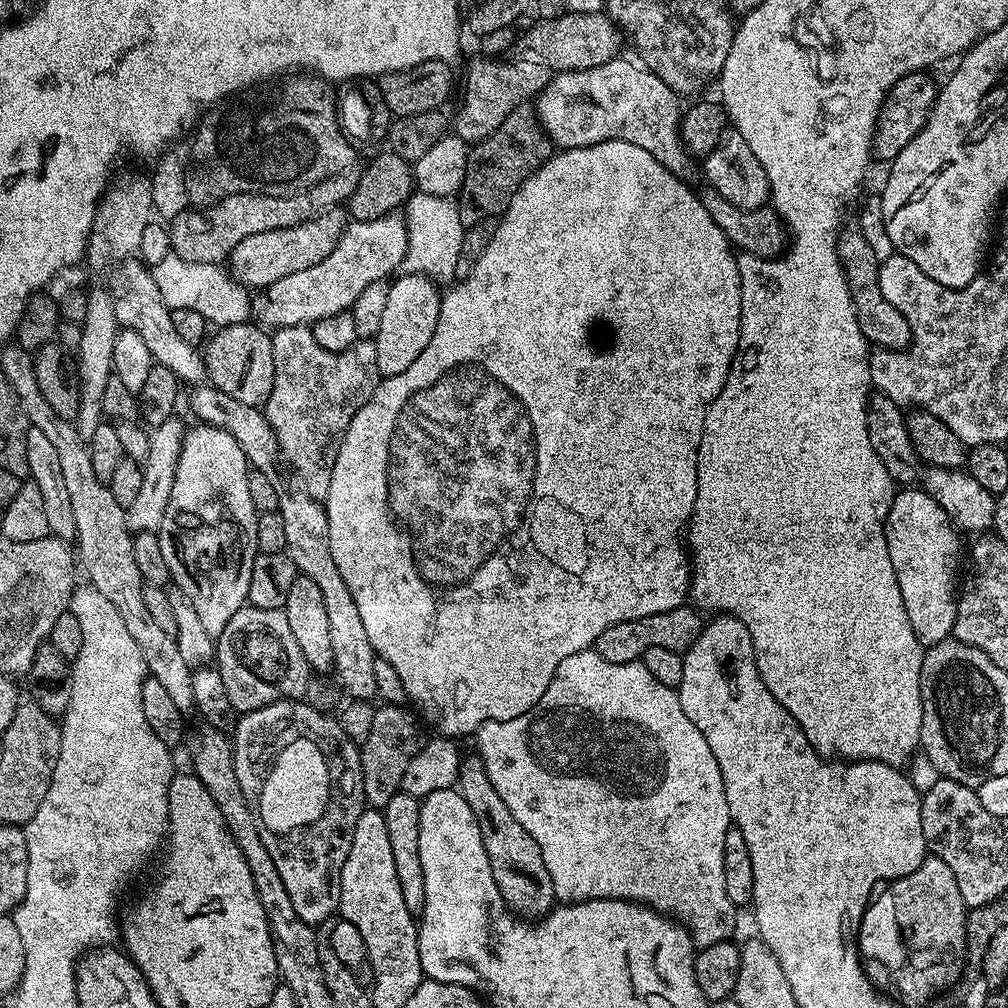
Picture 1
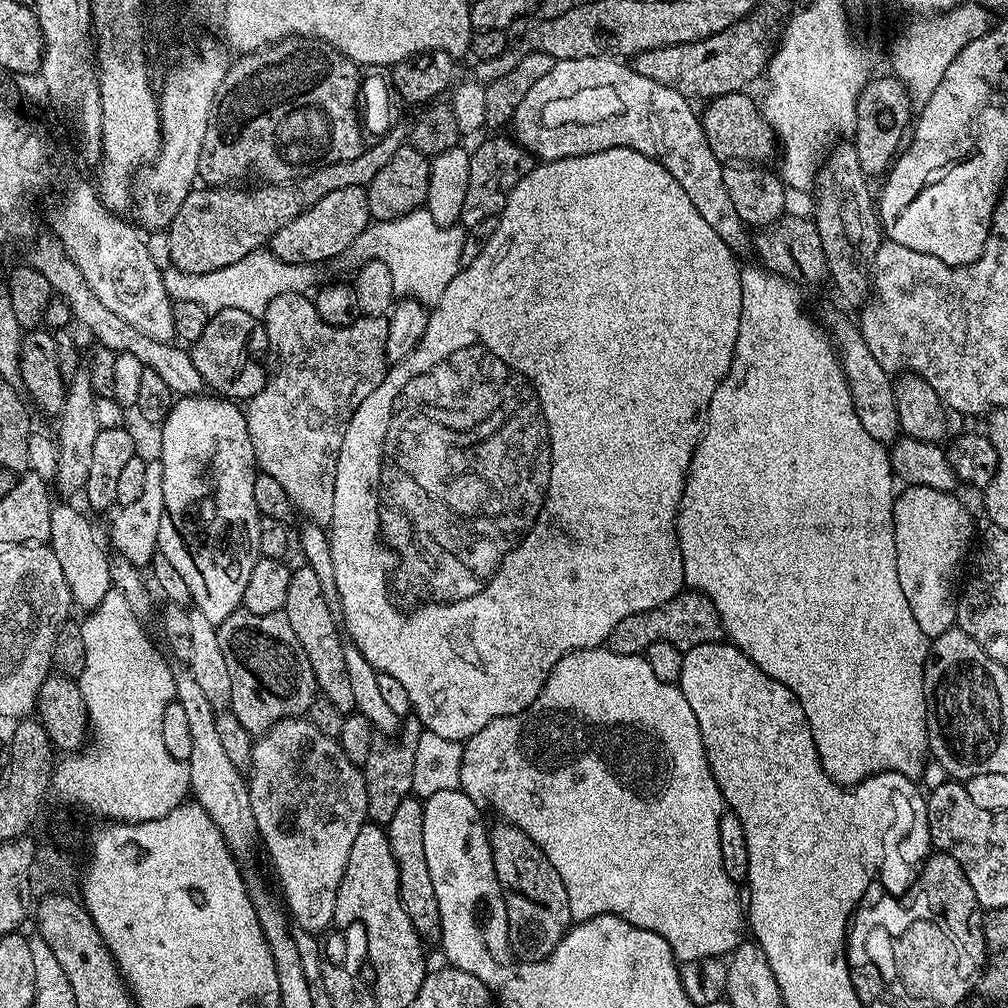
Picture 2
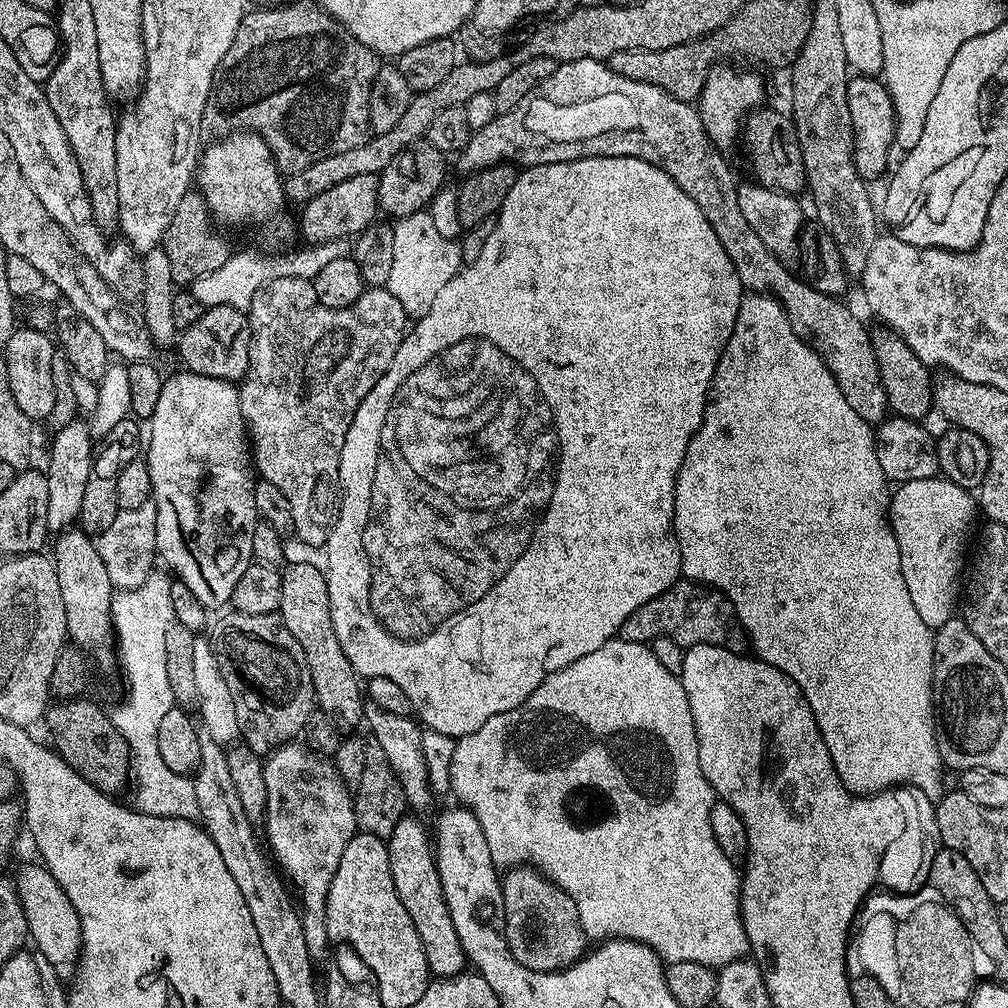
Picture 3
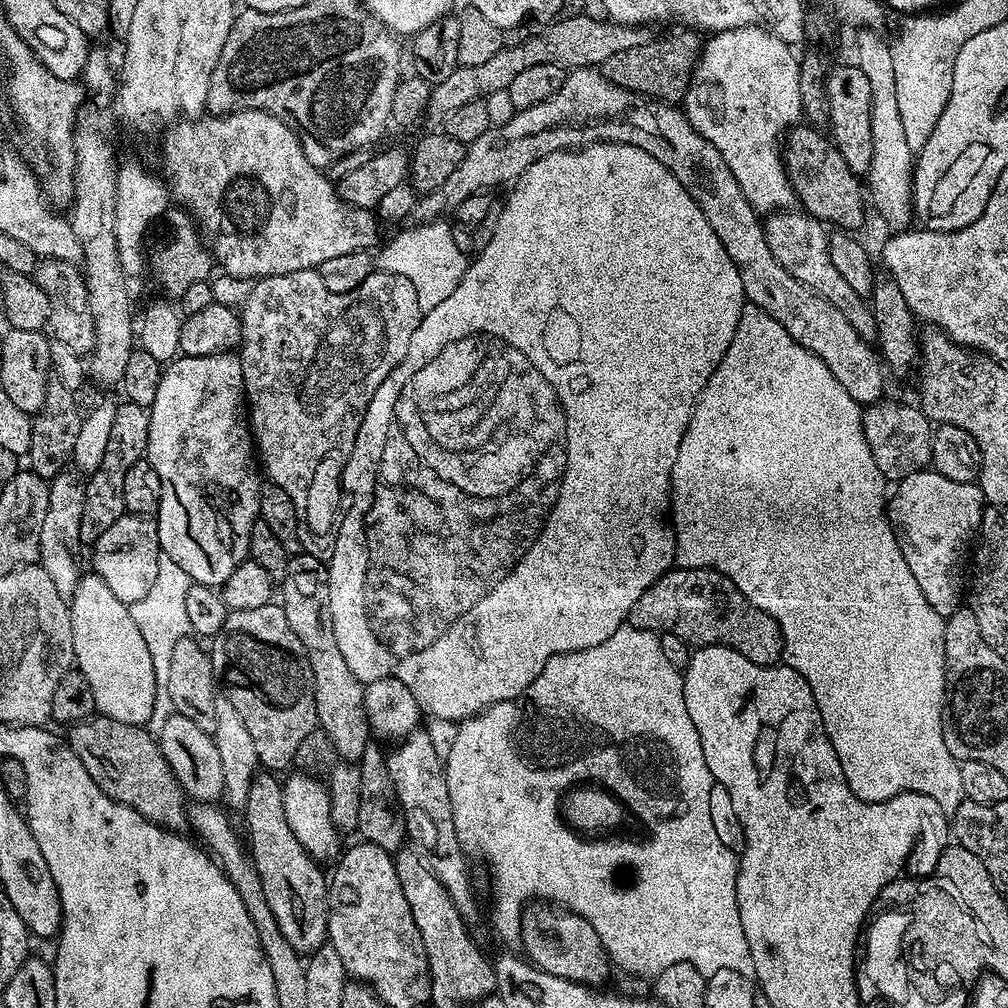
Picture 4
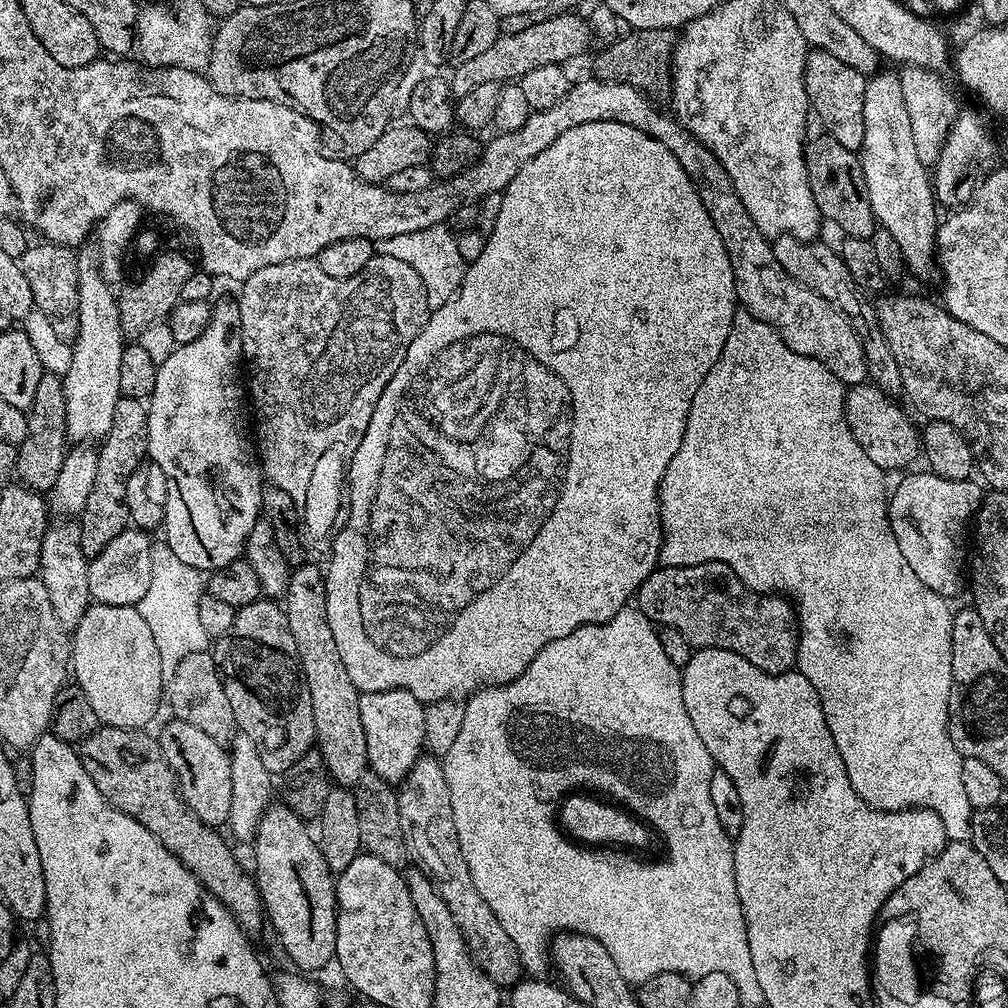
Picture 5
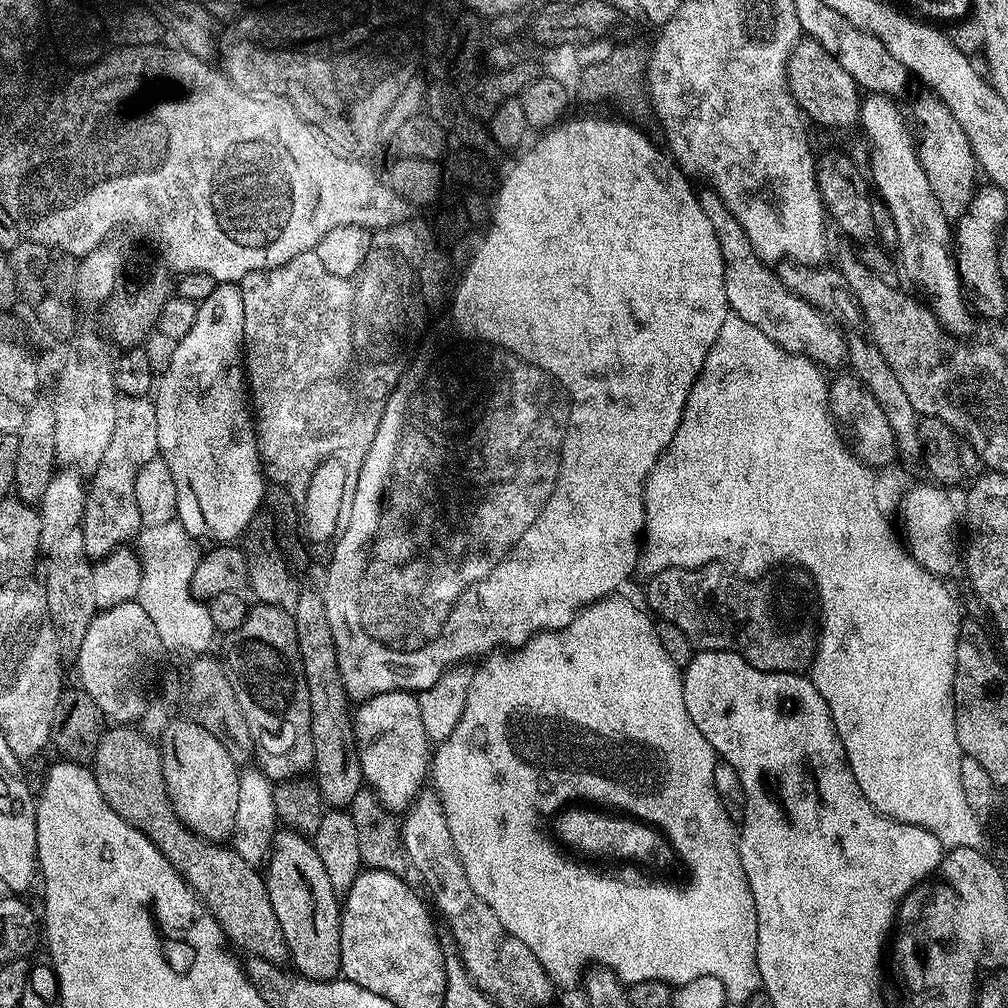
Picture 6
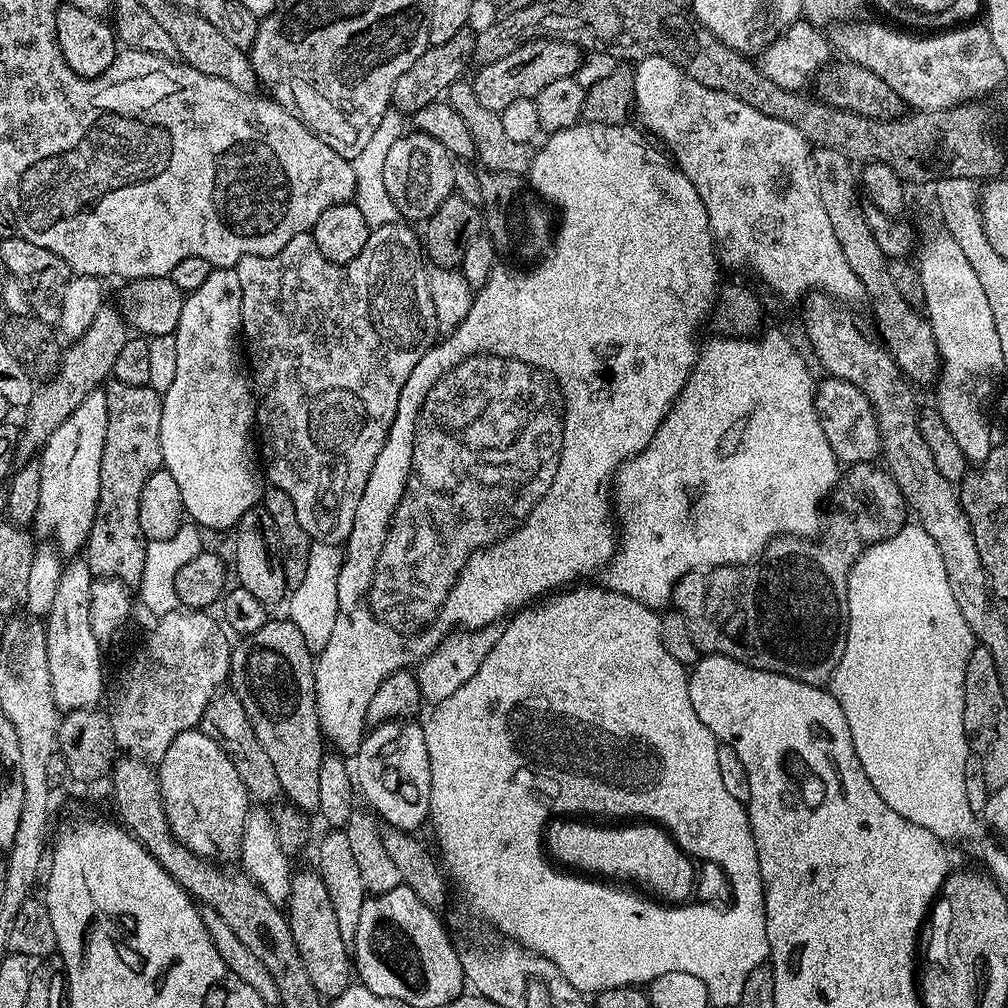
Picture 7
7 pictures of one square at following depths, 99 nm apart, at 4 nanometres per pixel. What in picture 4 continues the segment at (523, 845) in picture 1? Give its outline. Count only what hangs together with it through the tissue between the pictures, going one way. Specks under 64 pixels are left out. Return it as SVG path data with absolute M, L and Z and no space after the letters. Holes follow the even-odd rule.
M529 906L520 919L520 943L523 955L541 972L554 974L575 984L586 984L599 989L614 972L614 965L608 959L608 951L602 946L602 938L586 918L576 912L561 910L556 906Z

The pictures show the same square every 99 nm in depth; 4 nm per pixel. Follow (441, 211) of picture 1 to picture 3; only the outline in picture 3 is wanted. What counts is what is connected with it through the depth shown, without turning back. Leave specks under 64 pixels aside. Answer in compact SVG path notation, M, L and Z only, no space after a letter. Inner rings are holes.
M431 211L415 212L401 216L392 228L394 238L394 262L390 266L390 278L387 282L388 292L402 302L409 317L419 318L434 306L434 298L442 291L442 286L450 282L462 267L460 245L457 241L444 237L436 227Z

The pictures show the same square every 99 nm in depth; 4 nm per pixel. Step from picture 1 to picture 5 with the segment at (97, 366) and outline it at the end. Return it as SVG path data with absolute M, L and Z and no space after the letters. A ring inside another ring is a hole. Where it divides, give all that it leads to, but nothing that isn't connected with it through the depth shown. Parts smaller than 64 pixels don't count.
M56 518L49 523L47 530L42 538L42 550L40 551L40 570L38 579L46 586L50 594L50 606L54 606L54 614L58 618L64 631L72 634L79 624L89 605L93 603L90 594L90 578L88 577L89 557L82 554L82 542L80 541L80 526L72 518Z

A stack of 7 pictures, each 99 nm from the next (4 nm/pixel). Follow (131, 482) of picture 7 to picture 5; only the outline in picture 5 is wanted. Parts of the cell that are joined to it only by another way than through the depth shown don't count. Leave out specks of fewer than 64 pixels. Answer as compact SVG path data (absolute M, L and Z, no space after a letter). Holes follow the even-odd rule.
M121 396L118 406L114 406L114 422L110 422L110 430L102 437L97 454L97 473L90 496L86 500L85 508L79 512L80 541L82 554L86 557L97 556L110 542L110 538L118 538L125 528L129 527L128 507L126 506L126 481L135 468L145 463L148 450L148 410L143 400L135 400L129 396Z

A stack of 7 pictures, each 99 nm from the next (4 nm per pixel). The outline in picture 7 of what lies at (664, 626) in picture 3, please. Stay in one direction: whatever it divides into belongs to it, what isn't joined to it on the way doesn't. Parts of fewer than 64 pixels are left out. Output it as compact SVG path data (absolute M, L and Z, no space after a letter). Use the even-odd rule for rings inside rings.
M875 463L853 464L847 469L848 472L839 477L835 488L831 489L826 501L826 527L819 538L805 538L803 535L787 536L781 534L775 540L769 540L764 545L764 555L759 557L757 562L748 564L722 564L719 568L710 568L698 572L688 572L674 586L672 591L671 607L686 618L686 626L690 626L690 638L700 647L701 653L714 656L729 656L743 664L754 666L758 670L766 670L774 674L782 674L794 678L798 682L824 686L831 681L832 671L838 666L838 662L844 653L844 643L846 642L846 601L848 599L848 571L852 568L857 558L865 548L871 544L877 544L883 540L889 540L896 532L905 527L904 512L906 516L906 505L904 495L898 490L894 478L883 467Z

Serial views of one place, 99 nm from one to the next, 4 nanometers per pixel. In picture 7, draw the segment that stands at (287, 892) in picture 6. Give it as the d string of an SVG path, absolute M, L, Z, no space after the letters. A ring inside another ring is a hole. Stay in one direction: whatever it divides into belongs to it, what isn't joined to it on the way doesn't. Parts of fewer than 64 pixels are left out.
M297 871L292 878L292 894L286 905L290 934L298 946L298 954L306 966L306 975L314 982L314 990L325 998L342 994L354 983L354 960L350 955L349 941L338 934L338 921L334 919L334 906L330 894L326 894L326 882L322 882L319 871Z

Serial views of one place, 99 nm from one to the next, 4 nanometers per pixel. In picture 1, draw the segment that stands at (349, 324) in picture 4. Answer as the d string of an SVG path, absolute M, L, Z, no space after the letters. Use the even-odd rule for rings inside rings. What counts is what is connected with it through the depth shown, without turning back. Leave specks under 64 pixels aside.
M307 324L286 326L271 333L274 350L274 386L270 398L262 406L264 416L278 438L281 457L293 468L295 479L304 485L316 500L323 502L330 490L330 474L334 474L334 458L342 446L342 438L358 410L374 394L382 379L378 370L376 346L371 339L360 338L346 350L331 352L322 350Z

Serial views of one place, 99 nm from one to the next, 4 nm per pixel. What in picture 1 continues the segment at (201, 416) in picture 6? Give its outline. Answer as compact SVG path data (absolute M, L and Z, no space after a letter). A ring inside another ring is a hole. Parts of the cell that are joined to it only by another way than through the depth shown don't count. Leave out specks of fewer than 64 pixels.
M197 423L195 427L189 427L185 431L182 454L178 458L178 474L174 474L174 490L170 490L170 502L164 511L158 535L162 542L162 558L166 558L171 583L175 587L181 588L186 594L186 598L190 598L190 602L194 602L194 610L198 614L198 619L202 621L202 626L215 638L222 634L222 630L226 630L226 622L230 622L230 618L234 618L234 614L238 614L238 610L245 607L250 590L250 570L254 570L254 558L258 555L256 546L258 542L258 526L256 525L258 513L254 501L250 498L250 482L248 481L250 465L246 454L242 454L242 446L238 446L238 442L234 442L234 434L230 434L225 428L209 424Z

